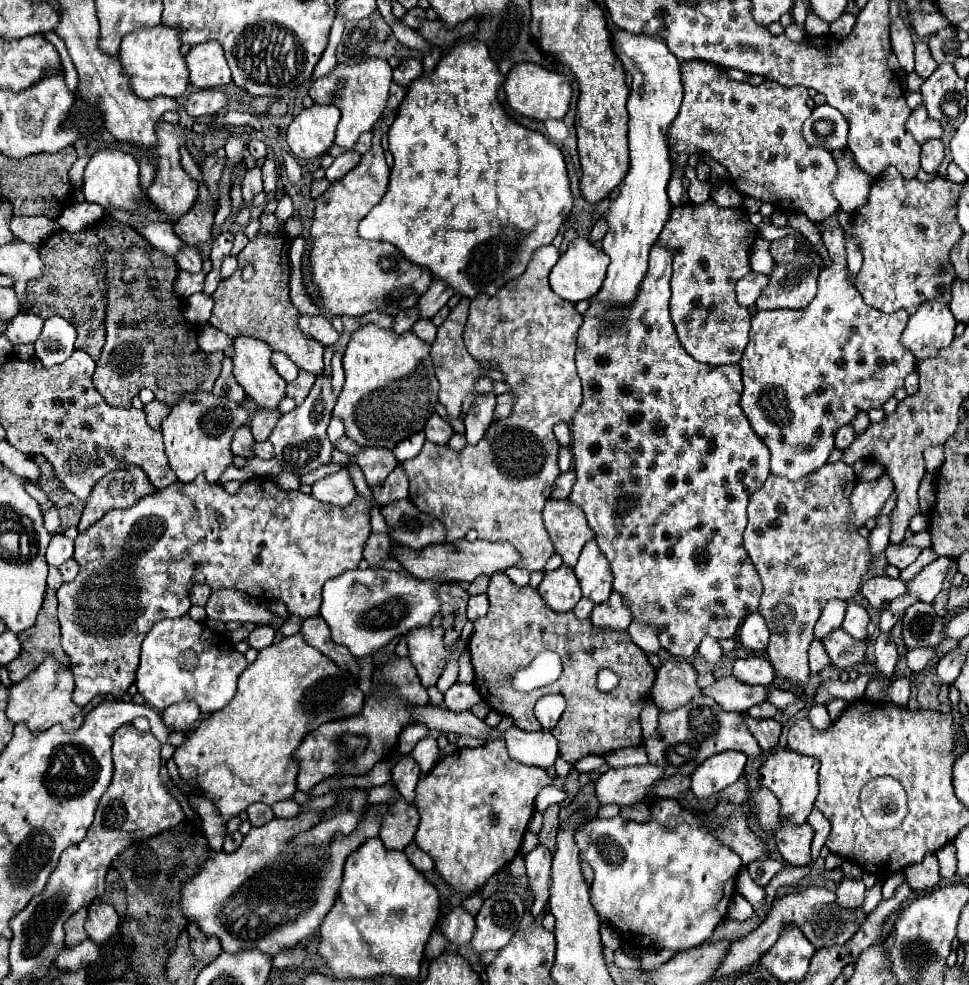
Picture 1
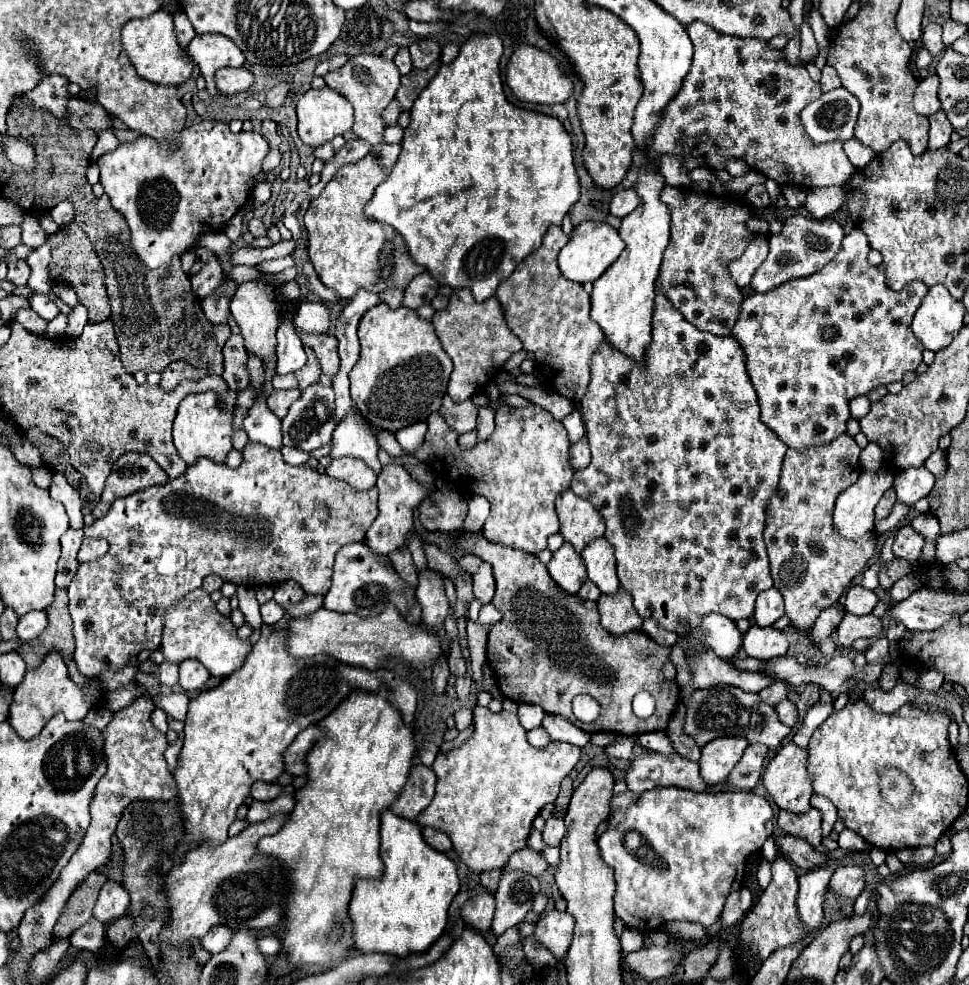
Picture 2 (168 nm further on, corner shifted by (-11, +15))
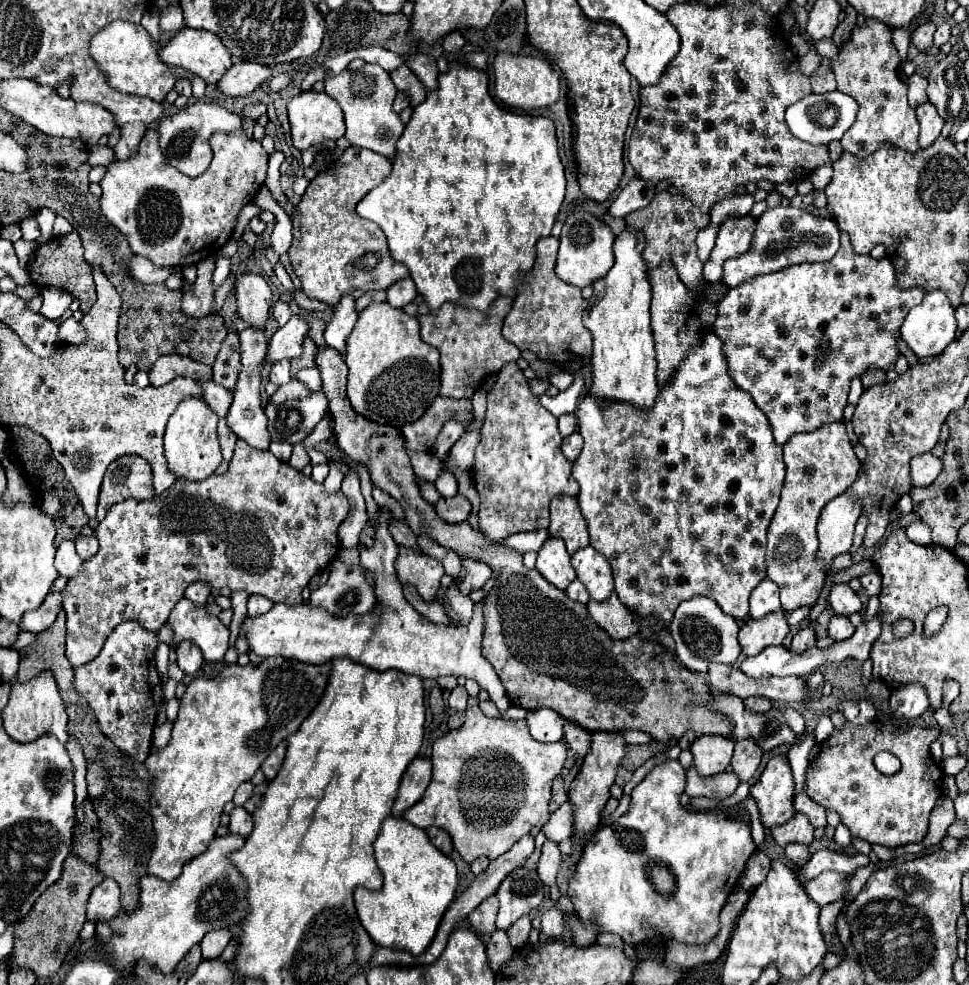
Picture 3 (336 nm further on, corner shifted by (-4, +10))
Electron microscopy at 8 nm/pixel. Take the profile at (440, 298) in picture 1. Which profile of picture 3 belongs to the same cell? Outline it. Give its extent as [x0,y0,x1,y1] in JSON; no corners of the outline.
[388,278,416,308]

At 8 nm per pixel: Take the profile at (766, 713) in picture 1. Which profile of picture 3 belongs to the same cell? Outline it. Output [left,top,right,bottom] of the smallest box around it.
[744,696,772,712]

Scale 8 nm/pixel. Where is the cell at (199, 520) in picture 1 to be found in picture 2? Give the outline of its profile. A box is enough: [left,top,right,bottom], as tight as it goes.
[67,441,379,677]

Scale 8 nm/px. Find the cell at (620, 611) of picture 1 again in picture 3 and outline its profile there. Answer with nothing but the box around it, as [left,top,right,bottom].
[588,592,640,640]

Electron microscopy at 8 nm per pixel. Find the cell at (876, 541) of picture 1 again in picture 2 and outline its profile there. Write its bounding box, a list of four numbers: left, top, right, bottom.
[895,467,935,505]

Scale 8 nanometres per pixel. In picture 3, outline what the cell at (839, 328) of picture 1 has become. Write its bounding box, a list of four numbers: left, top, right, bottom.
[714,234,924,444]

